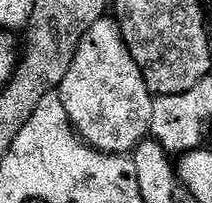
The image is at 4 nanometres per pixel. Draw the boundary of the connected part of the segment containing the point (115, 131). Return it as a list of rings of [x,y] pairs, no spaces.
[[[114,17],[97,20],[89,32],[85,32],[77,56],[73,56],[73,64],[57,93],[76,133],[101,153],[130,155],[151,133],[154,97]]]

